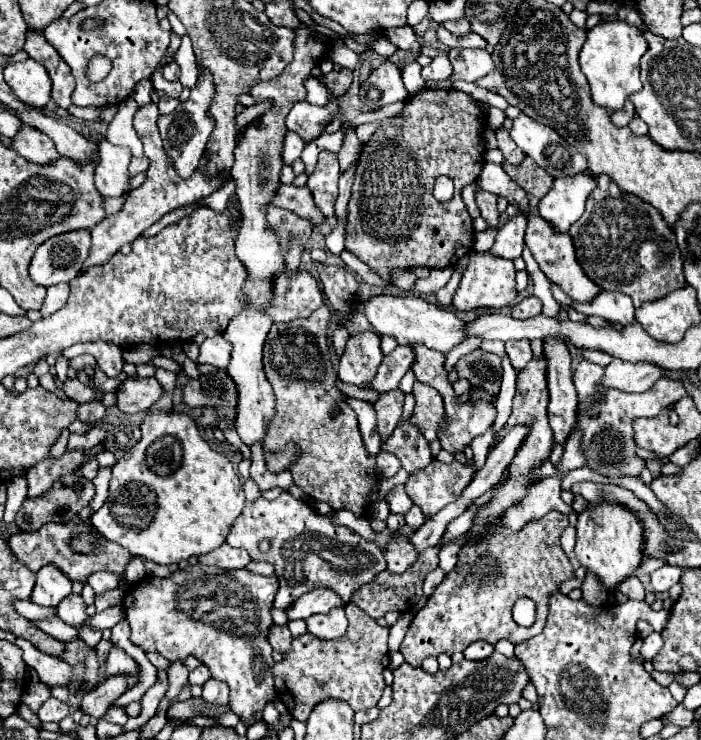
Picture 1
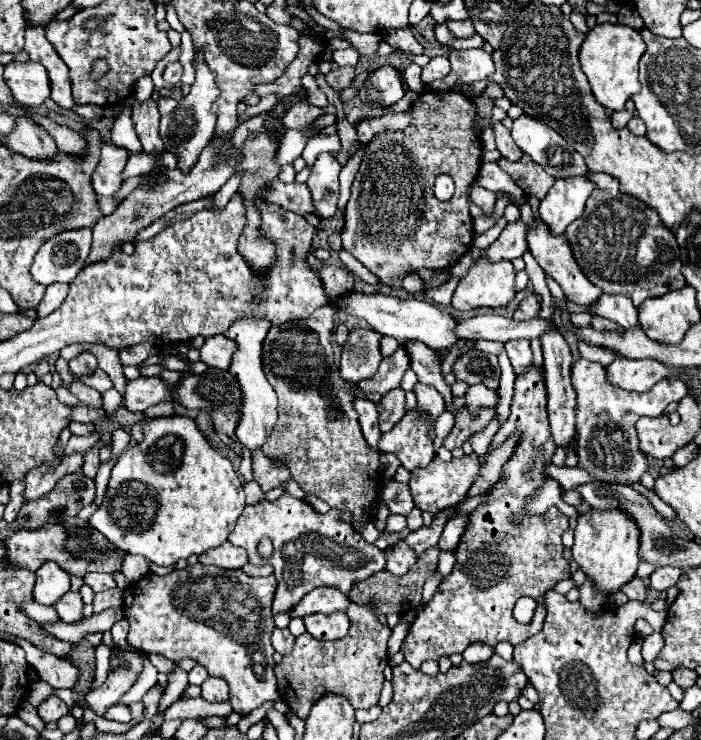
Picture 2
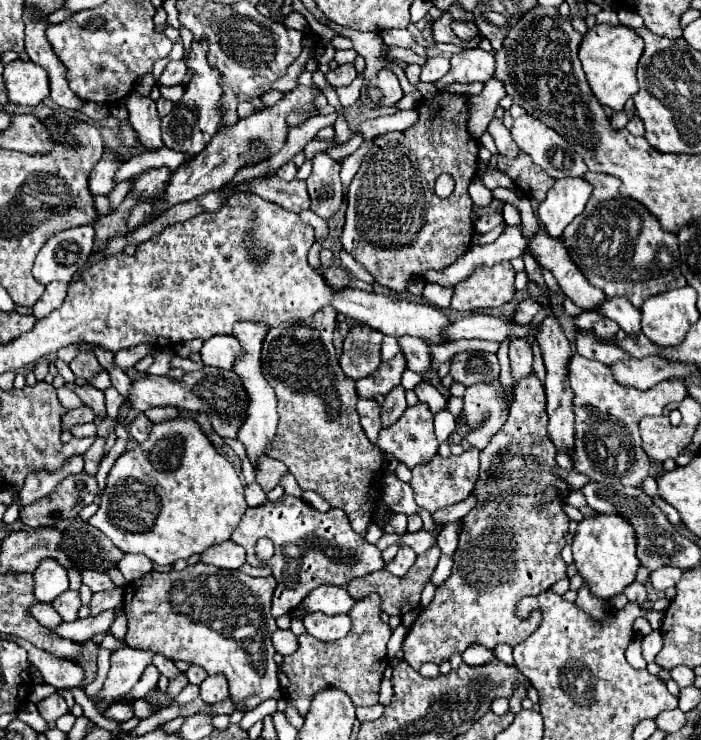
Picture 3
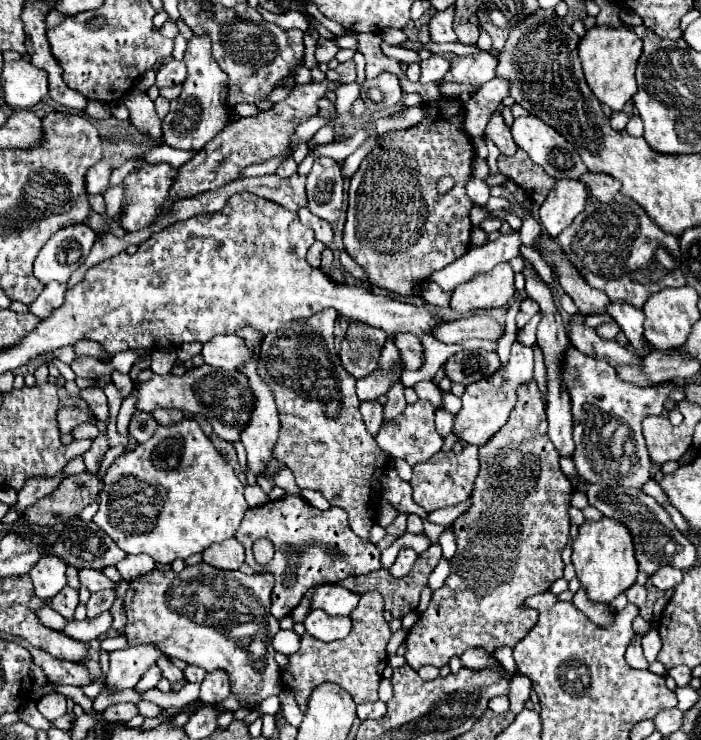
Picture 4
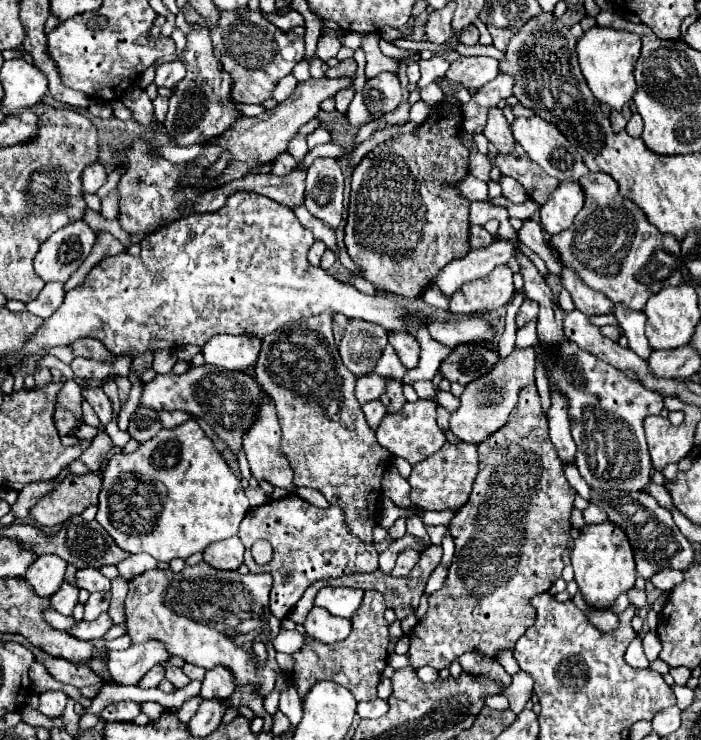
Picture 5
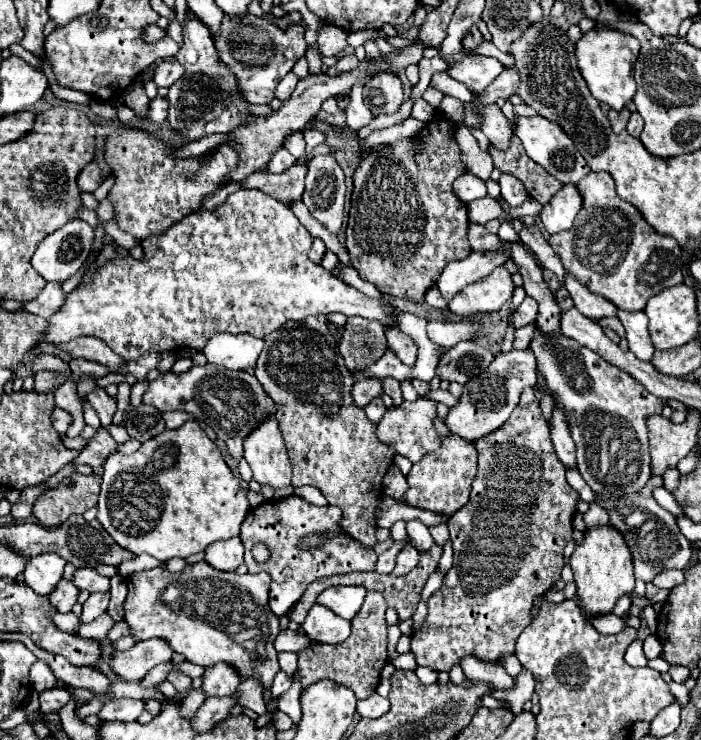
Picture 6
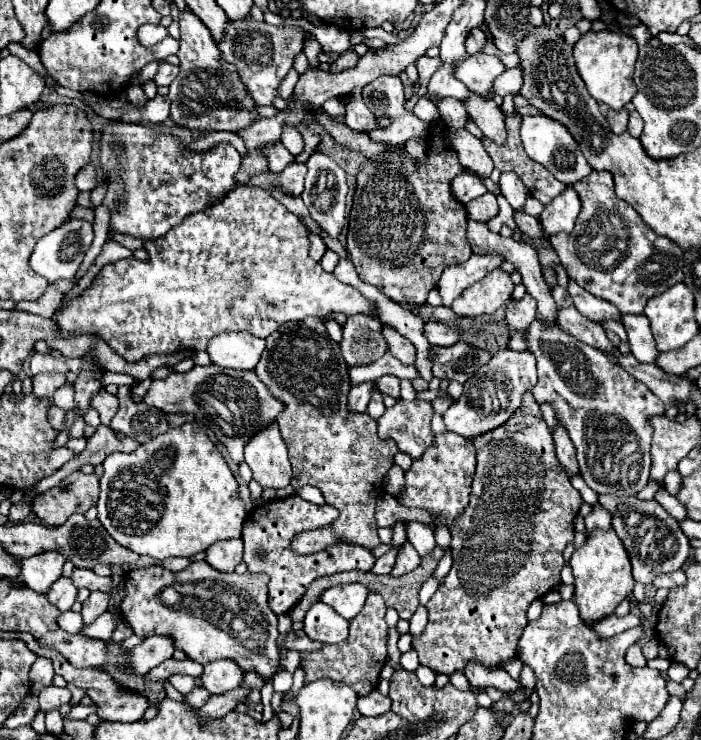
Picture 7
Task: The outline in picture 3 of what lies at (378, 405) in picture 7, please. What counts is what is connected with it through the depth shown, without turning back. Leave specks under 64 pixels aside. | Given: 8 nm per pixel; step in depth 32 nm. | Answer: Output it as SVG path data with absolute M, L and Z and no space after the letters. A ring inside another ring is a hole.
M360 400L358 402L358 414L364 424L366 434L372 442L376 442L380 432L380 404L376 400Z

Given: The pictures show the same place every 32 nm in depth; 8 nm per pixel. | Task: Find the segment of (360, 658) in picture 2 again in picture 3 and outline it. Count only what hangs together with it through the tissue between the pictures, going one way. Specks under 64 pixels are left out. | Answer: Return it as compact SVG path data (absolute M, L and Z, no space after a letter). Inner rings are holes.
M366 596L364 600L358 600L348 612L352 618L352 630L346 638L336 642L318 642L308 634L298 636L300 646L294 654L284 658L284 664L278 668L278 678L282 694L290 696L302 716L306 716L310 708L312 696L324 686L336 686L344 690L356 706L370 706L378 702L380 680L384 668L388 666L386 642L392 636L390 626L382 622L380 614L380 596Z

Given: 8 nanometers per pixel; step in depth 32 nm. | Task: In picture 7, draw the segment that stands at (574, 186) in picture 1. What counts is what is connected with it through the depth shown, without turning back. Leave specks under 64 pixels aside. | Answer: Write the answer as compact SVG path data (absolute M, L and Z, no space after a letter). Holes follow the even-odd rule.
M568 186L560 196L556 196L542 212L540 224L548 236L558 232L572 232L580 212L580 198L572 186Z

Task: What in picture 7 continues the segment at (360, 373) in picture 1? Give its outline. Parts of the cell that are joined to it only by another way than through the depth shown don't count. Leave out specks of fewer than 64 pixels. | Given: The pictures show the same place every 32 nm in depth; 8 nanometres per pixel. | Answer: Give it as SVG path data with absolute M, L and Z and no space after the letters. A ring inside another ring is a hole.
M348 316L344 324L344 338L340 342L342 356L348 366L372 364L386 354L386 342L382 338L382 322L372 316Z

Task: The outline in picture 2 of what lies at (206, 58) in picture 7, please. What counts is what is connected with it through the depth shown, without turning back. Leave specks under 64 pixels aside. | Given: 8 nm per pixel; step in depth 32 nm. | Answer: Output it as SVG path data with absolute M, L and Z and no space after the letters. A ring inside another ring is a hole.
M196 50L192 64L196 68L196 80L190 86L190 92L178 102L178 106L170 112L170 116L162 116L160 120L160 136L166 144L166 150L178 156L178 168L182 172L188 172L196 164L196 158L200 156L202 148L212 140L216 130L216 114L212 112L212 104L216 102L216 96L220 96L218 94L220 88L216 88L216 72L212 72L204 64L204 56L200 56L200 52Z

